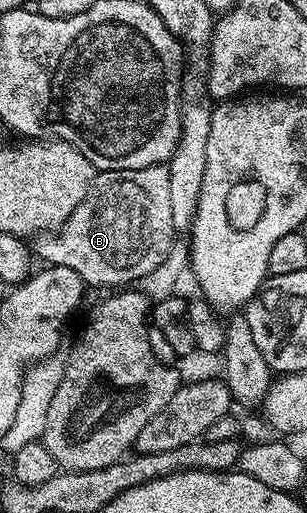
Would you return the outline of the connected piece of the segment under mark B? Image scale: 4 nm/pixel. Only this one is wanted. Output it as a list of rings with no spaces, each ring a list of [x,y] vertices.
[[[159,165],[156,167],[145,167],[144,169],[124,169],[123,171],[103,171],[95,174],[94,184],[90,186],[90,192],[84,197],[84,201],[80,205],[76,205],[76,209],[72,213],[72,217],[68,217],[68,221],[63,227],[58,228],[57,231],[47,234],[45,237],[39,238],[38,253],[36,255],[43,259],[43,264],[53,265],[55,267],[67,267],[72,269],[82,278],[83,284],[94,287],[110,287],[106,289],[116,289],[125,285],[135,284],[141,281],[144,276],[152,272],[153,269],[162,264],[174,246],[173,232],[169,226],[169,199],[168,199],[168,185],[170,184],[170,169],[169,166]]]

